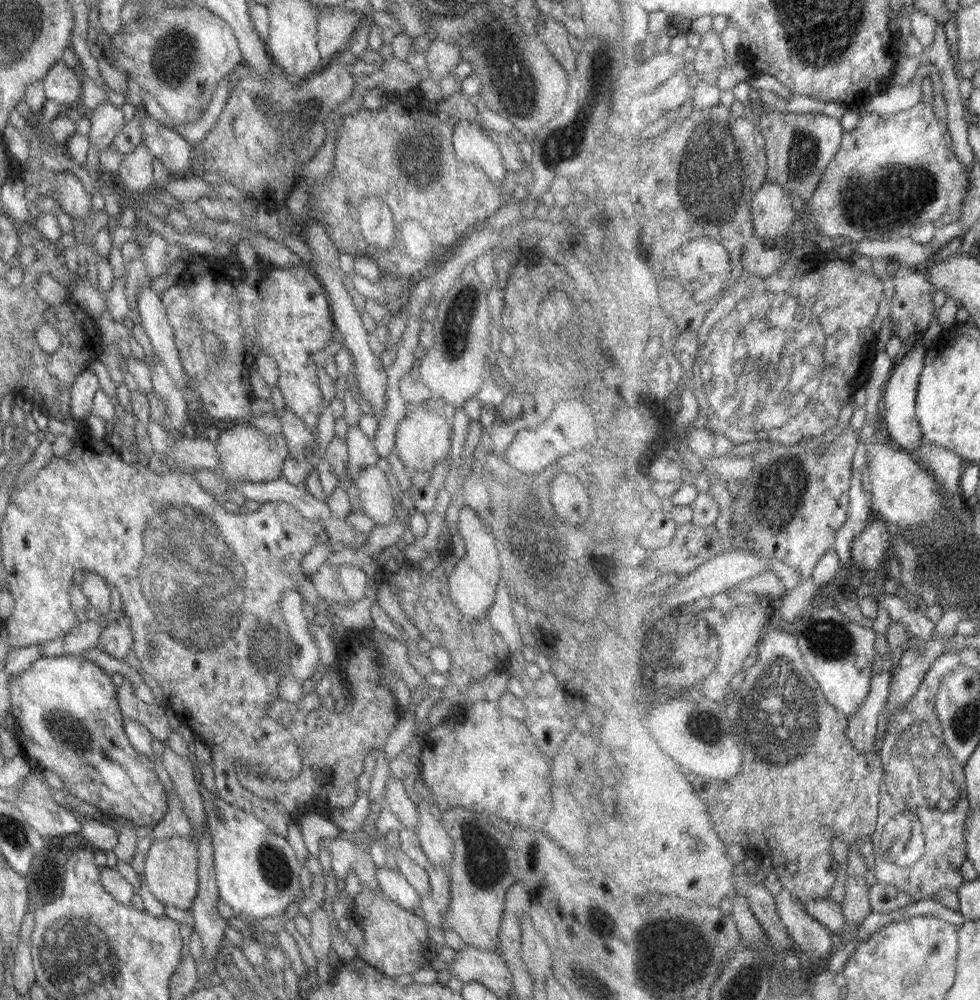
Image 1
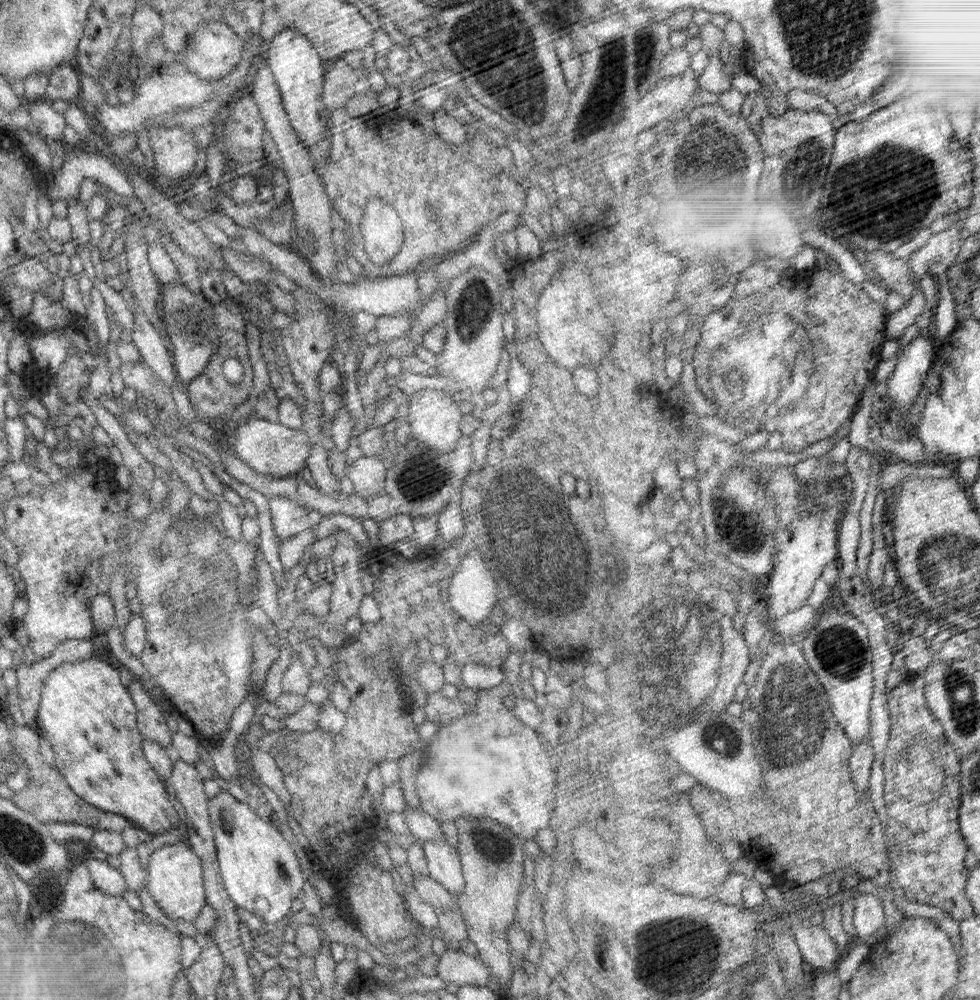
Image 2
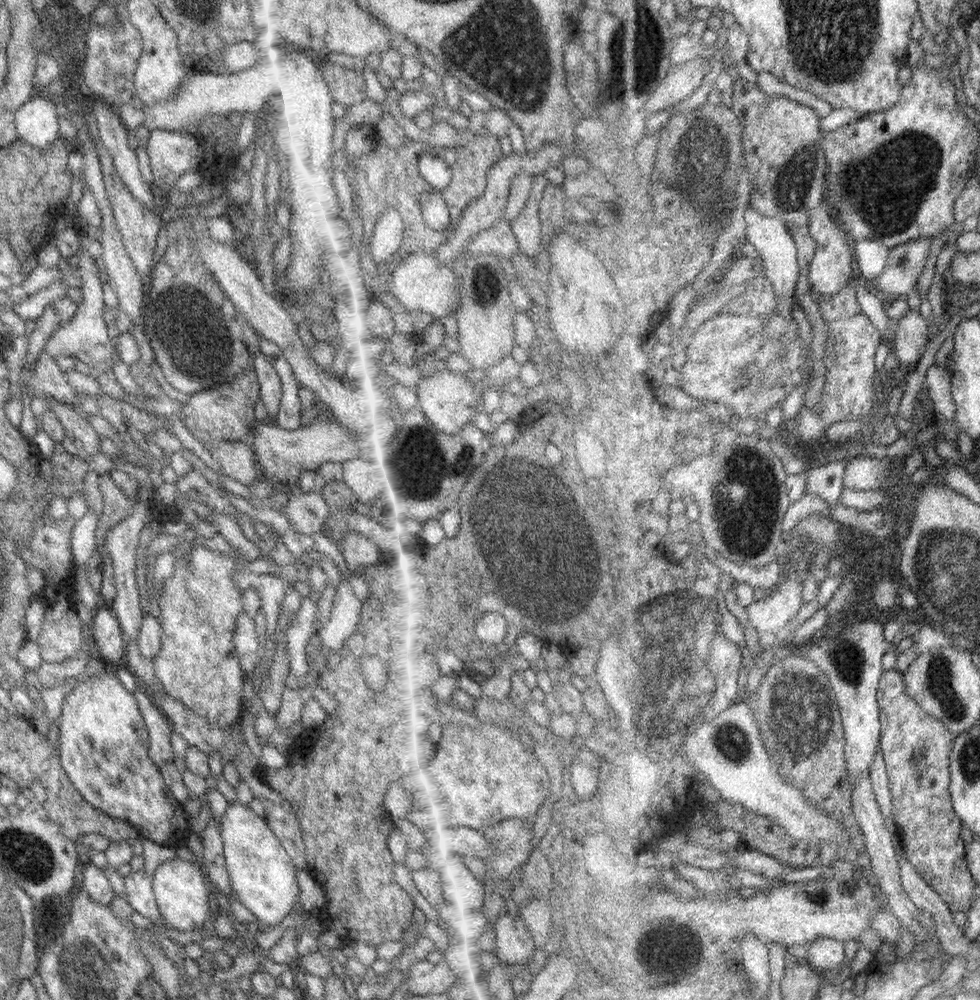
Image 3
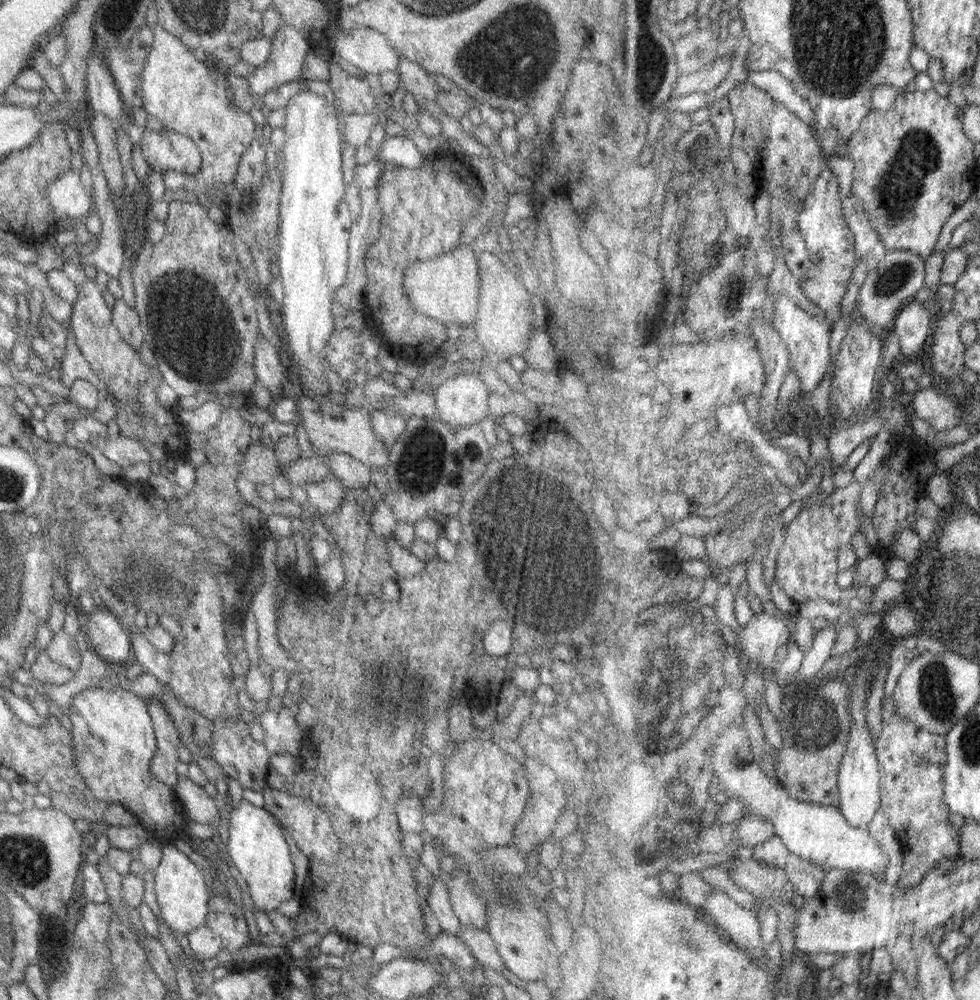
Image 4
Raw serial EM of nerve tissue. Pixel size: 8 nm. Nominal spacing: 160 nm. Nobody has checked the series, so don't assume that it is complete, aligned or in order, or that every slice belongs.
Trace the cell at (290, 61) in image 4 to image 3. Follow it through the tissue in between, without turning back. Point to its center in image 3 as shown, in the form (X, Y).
(204, 94)

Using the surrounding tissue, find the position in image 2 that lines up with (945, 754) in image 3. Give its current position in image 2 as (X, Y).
(946, 760)

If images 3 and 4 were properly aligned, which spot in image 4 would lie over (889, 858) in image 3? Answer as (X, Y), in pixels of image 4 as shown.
(890, 864)

